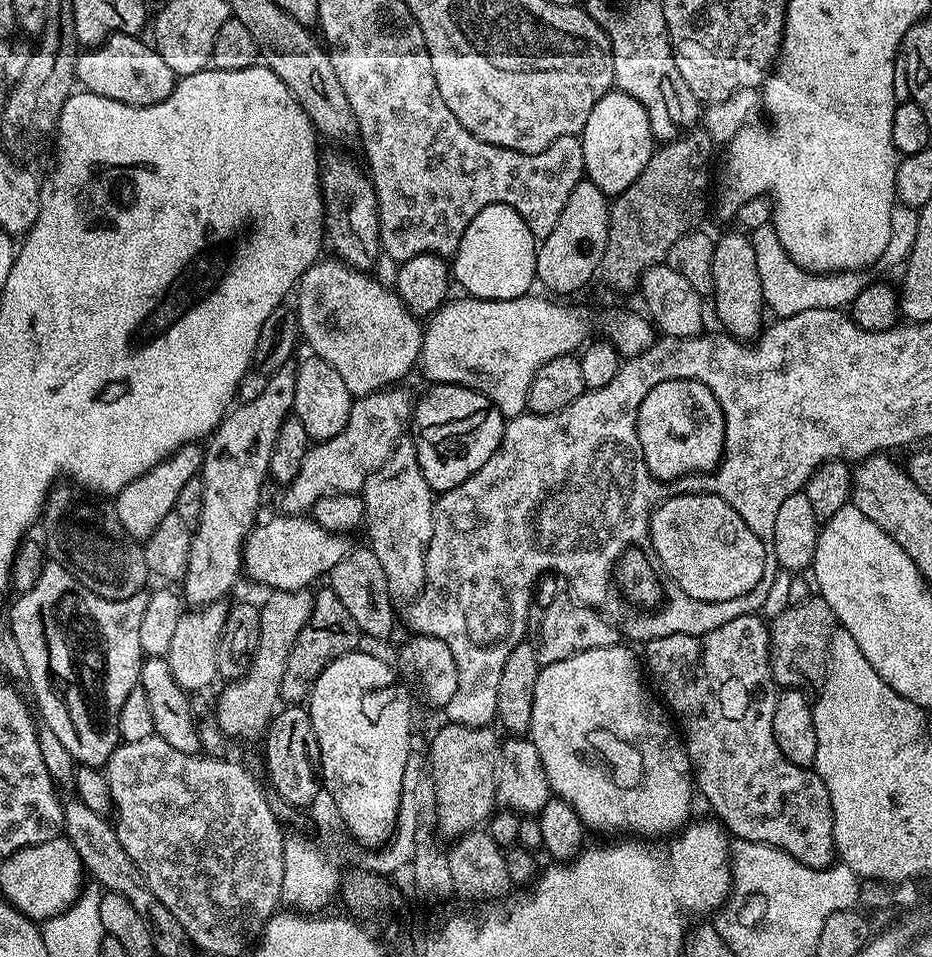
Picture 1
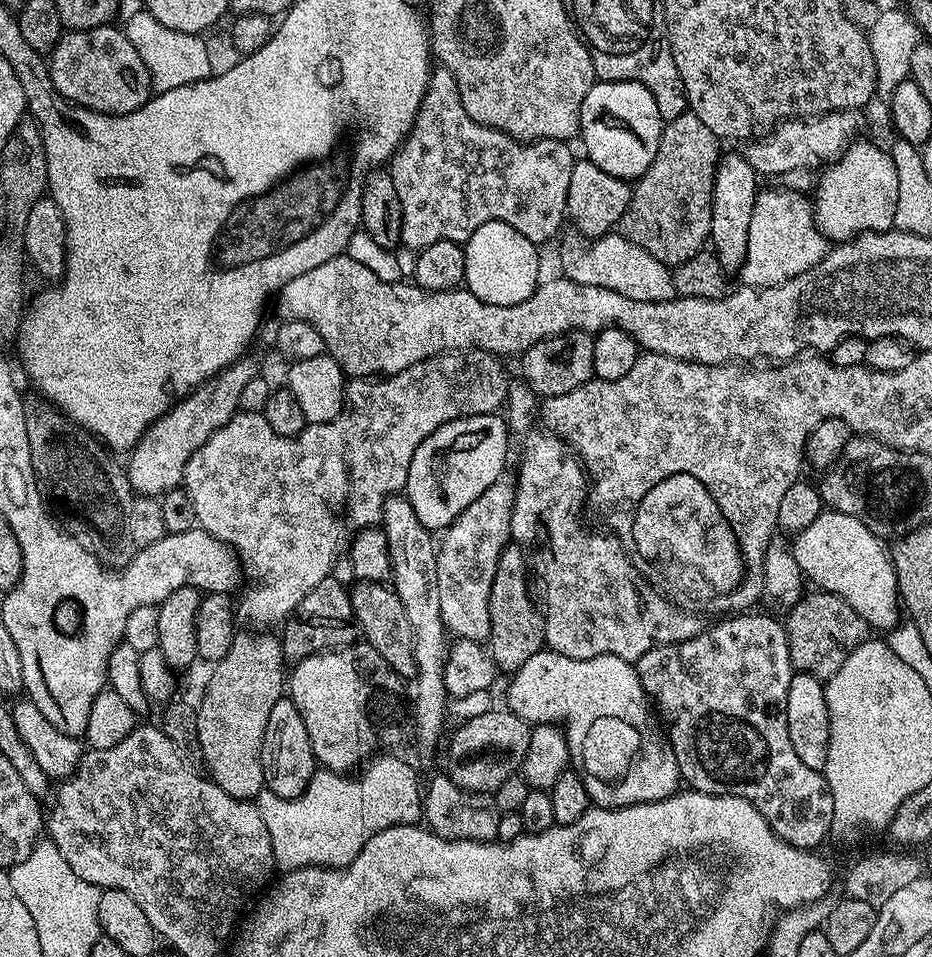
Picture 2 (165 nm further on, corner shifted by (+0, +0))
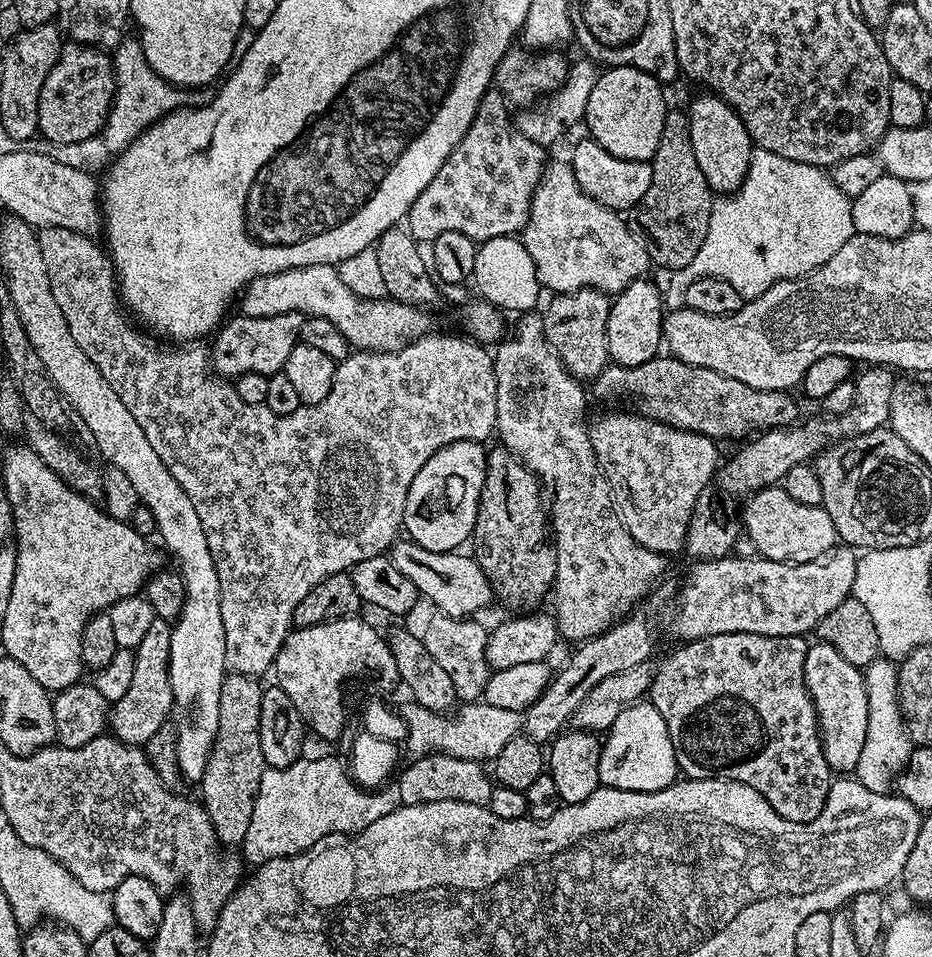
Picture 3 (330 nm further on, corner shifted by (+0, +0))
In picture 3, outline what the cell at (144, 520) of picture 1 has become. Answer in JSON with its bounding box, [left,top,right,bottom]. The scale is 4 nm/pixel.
[211,312,305,378]

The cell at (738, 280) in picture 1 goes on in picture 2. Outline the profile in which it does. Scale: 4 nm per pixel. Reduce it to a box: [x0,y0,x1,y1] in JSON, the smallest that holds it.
[710,151,758,273]

